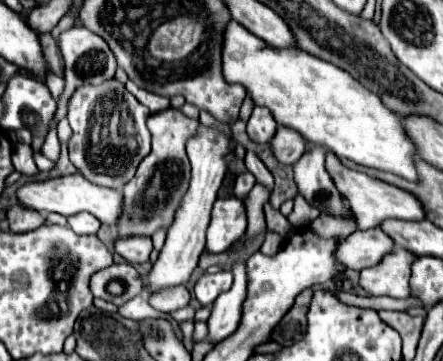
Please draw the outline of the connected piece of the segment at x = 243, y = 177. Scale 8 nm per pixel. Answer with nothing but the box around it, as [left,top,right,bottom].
[234,171,254,195]

